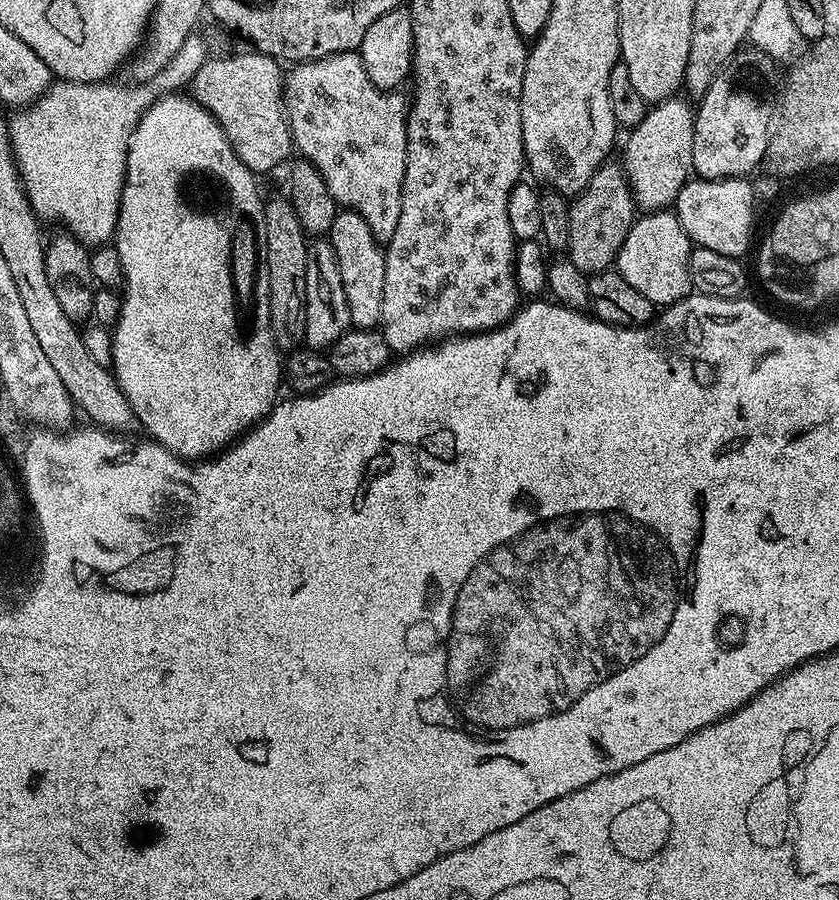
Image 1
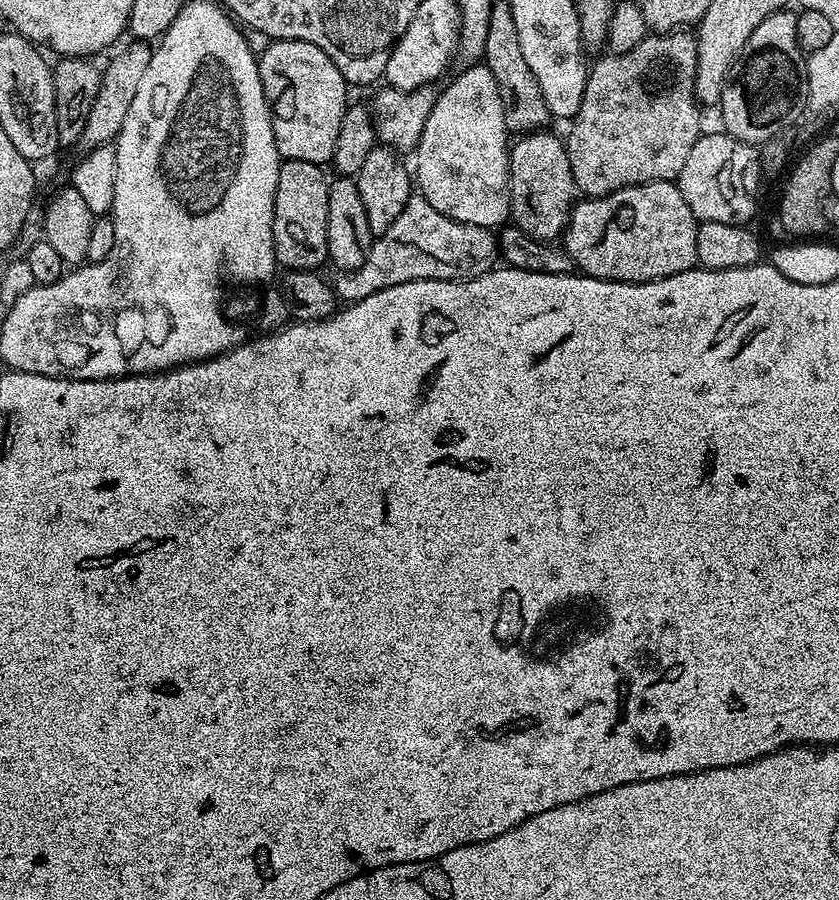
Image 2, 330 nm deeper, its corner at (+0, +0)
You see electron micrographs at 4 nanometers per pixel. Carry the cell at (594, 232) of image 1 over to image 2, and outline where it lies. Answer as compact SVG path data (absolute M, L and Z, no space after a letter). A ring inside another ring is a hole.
M688 30L649 34L634 46L634 50L626 50L626 54L617 56L604 54L596 65L591 65L582 106L578 106L570 121L572 129L566 135L570 170L577 193L595 198L633 188L636 184L675 181L682 166L686 166L686 158L690 158L690 150L694 150L694 142L702 135L702 112L695 90L696 37Z

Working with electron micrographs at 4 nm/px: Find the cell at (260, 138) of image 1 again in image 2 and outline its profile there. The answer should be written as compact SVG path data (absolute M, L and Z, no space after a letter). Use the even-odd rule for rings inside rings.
M272 40L267 50L259 53L258 63L262 86L272 110L272 129L281 157L284 160L301 160L318 165L331 161L334 146L338 142L338 130L350 103L350 85L344 81L338 66L334 66L323 48L305 40Z

